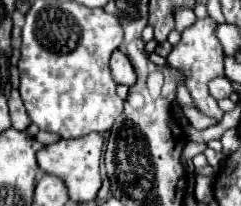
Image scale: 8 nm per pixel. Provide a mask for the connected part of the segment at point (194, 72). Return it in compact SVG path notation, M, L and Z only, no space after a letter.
M198 18L194 22L194 26L188 26L182 32L182 40L172 48L172 52L168 54L166 62L168 62L168 66L172 66L172 68L182 72L184 86L188 88L188 92L190 92L196 108L198 108L198 112L202 112L204 116L214 118L214 120L220 122L224 118L224 112L220 110L218 102L208 92L208 82L212 78L224 76L224 52L222 52L220 40L216 38L216 26L218 24L212 18Z

